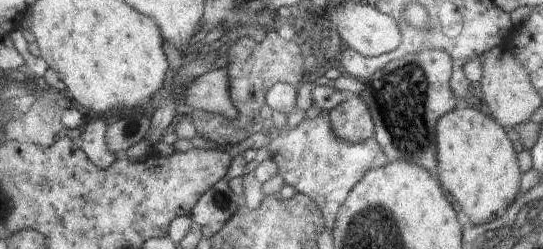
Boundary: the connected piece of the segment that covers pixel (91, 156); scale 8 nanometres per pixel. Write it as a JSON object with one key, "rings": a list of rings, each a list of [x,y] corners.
{"rings":[[[90,121],[82,126],[82,134],[78,143],[86,157],[101,170],[108,169],[118,157],[112,149],[108,149],[106,129],[108,129],[108,125],[105,121]]]}

